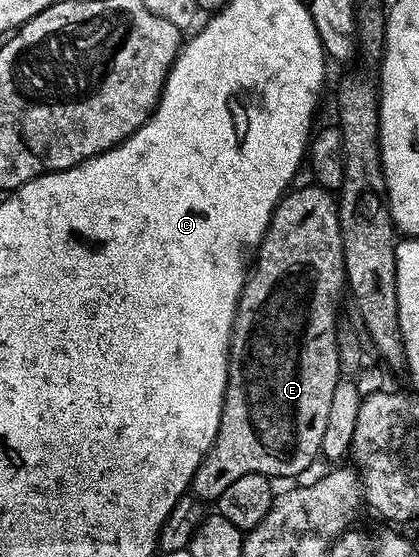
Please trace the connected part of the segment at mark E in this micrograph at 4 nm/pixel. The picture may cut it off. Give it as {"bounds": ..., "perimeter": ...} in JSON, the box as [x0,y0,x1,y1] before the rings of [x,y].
{"bounds":[193,184,347,500],"perimeter":[[[318,184],[284,194],[271,215],[267,237],[259,245],[253,269],[239,297],[235,328],[231,332],[227,396],[215,443],[195,473],[193,492],[198,498],[217,500],[229,484],[250,474],[266,474],[272,480],[295,478],[314,464],[315,457],[320,457],[329,408],[333,405],[333,388],[341,381],[337,337],[339,293],[347,285],[336,195]]]}

